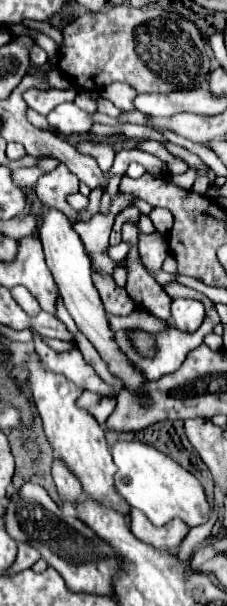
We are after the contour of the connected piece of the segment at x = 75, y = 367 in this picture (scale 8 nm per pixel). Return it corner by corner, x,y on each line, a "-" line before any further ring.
36,337
36,353
46,363
48,369
66,375
70,381
74,381
76,385
80,385
80,387
84,387
88,391
94,391
98,395
116,395
118,393
116,389
106,385
90,365
86,365
80,351
56,353
42,339

